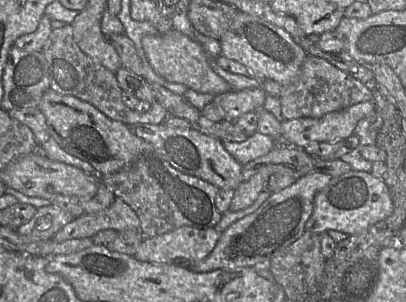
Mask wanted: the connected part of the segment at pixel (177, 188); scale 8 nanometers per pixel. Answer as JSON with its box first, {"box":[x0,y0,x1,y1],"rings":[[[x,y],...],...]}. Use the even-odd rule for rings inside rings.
{"box":[99,142,222,237],"rings":[[[146,142],[143,153],[121,170],[99,175],[116,197],[123,199],[138,215],[140,231],[145,237],[154,237],[183,226],[214,227],[222,214],[215,205],[218,188],[196,176],[174,168],[155,148]]]}

